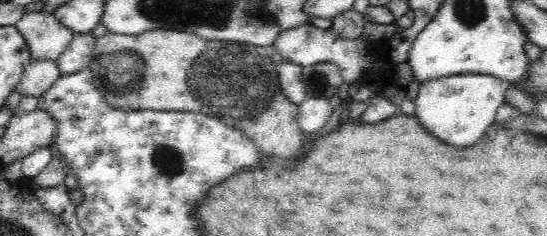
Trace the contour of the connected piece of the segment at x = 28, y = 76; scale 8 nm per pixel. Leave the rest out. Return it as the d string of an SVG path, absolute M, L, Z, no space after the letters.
M52 60L31 61L23 71L22 80L16 88L21 98L35 96L39 98L60 78L57 63Z

